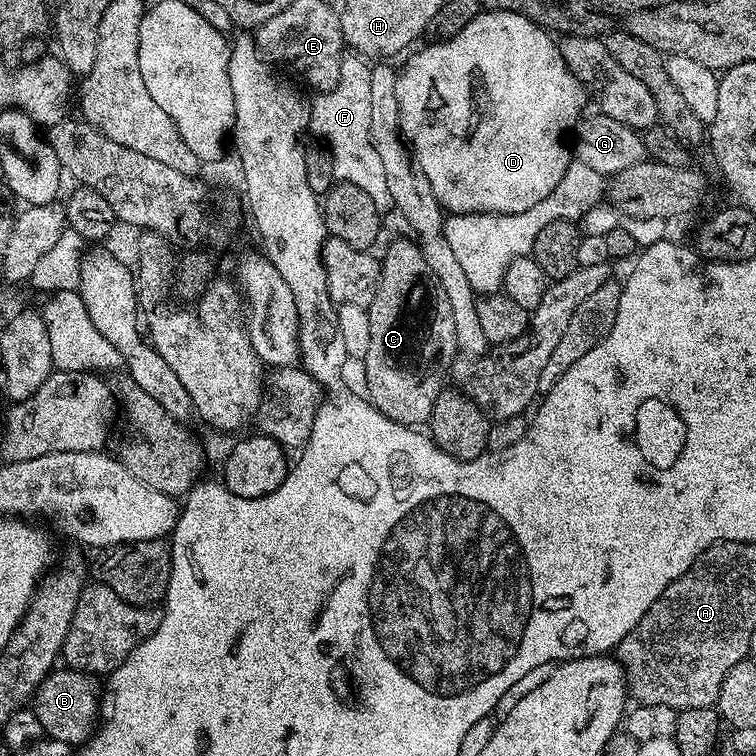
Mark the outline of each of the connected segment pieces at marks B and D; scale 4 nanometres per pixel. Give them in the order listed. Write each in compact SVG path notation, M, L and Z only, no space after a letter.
M60 666L40 683L30 707L38 722L42 722L45 737L79 746L96 731L102 695L101 681L96 680L99 679L93 673Z
M481 10L472 21L467 22L462 30L458 30L453 36L447 39L437 39L434 44L428 44L421 52L413 51L408 61L404 64L404 69L401 67L397 78L397 98L398 110L400 111L400 130L405 141L410 142L414 149L414 160L416 164L425 169L428 173L429 180L433 184L434 194L437 196L437 202L445 213L455 214L461 216L462 214L470 214L471 212L497 212L498 214L518 214L522 210L530 210L530 206L542 202L542 198L546 198L546 194L550 194L550 190L554 190L554 186L558 186L558 182L562 182L562 174L566 174L570 163L570 148L563 144L560 139L564 136L564 131L571 129L585 115L584 100L586 104L586 93L584 87L574 78L574 74L570 74L570 70L566 66L566 62L560 53L559 43L554 39L553 33L549 32L547 28L539 28L534 22L530 22L530 18L526 18L522 14L514 14L513 12L489 12Z

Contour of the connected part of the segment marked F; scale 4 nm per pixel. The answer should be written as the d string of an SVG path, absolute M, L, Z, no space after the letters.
M348 54L340 61L340 77L336 79L336 85L333 88L321 91L320 96L310 104L310 115L308 126L311 135L321 136L328 145L327 151L332 158L332 169L336 175L336 180L341 184L358 186L358 190L374 202L374 206L382 214L388 214L393 211L393 204L390 198L389 187L386 186L385 171L382 170L381 159L378 154L374 154L374 149L370 146L370 78L372 69L359 55Z

